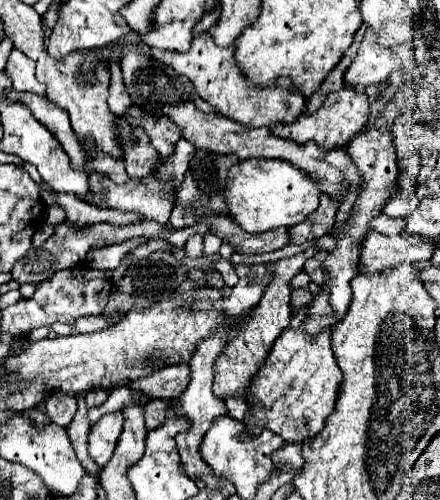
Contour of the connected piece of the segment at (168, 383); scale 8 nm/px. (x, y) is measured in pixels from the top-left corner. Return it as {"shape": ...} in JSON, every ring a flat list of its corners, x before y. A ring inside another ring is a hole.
{"shape":[[174,364,160,368,150,376,130,380,126,384,134,390,150,392,154,398,162,398,170,402,174,396,178,396,178,392,182,392,182,388,186,388,186,376,188,376,186,364,178,364,178,366]]}

